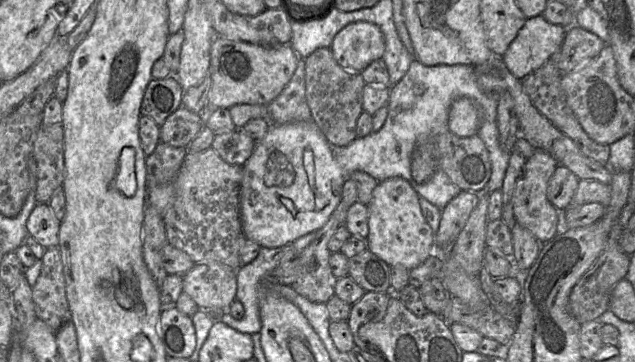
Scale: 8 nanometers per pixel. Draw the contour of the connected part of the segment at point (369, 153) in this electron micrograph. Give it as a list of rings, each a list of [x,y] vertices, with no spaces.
[[[413,60],[407,73],[395,85],[390,87],[388,115],[382,128],[377,132],[359,138],[349,145],[340,147],[332,145],[333,155],[342,170],[349,177],[354,171],[364,171],[378,182],[399,177],[408,181],[416,193],[442,211],[461,190],[448,176],[437,170],[425,183],[417,183],[411,175],[411,154],[420,141],[428,136],[435,136],[448,130],[448,112],[451,103],[458,98],[469,98],[480,115],[477,136],[484,142],[489,153],[491,176],[485,192],[501,190],[508,167],[510,153],[501,149],[497,127],[497,107],[499,94],[485,93],[478,87],[473,70],[467,65],[425,66]]]

